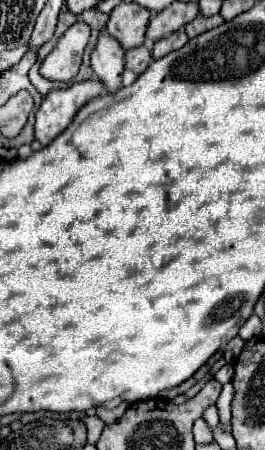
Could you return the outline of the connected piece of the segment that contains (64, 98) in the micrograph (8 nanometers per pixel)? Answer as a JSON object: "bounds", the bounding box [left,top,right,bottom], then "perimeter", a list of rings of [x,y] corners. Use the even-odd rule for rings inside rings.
{"bounds":[34,79,104,147],"perimeter":[[[98,79],[72,83],[66,89],[56,89],[48,93],[36,111],[34,137],[46,147],[52,139],[56,139],[76,117],[76,113],[92,99],[104,93],[104,85]]]}

